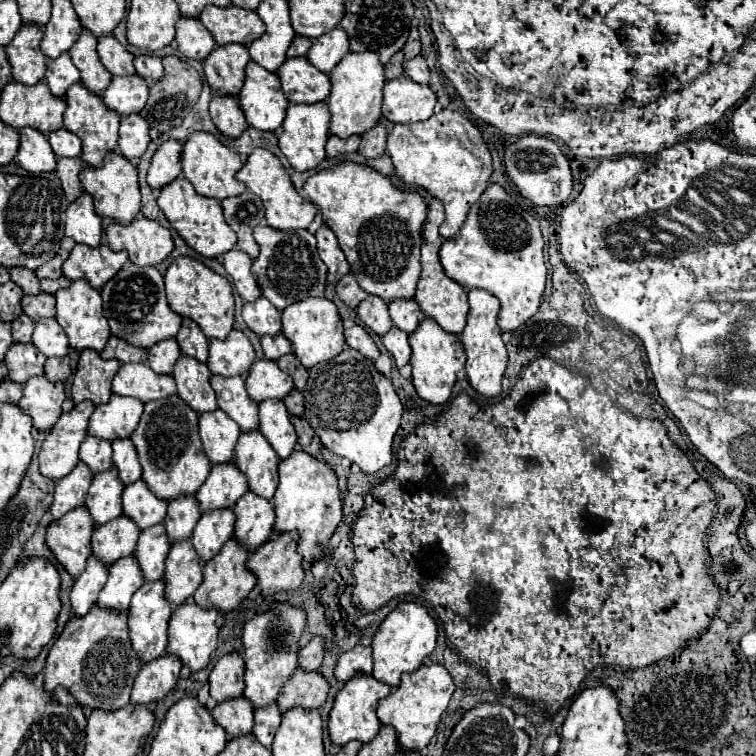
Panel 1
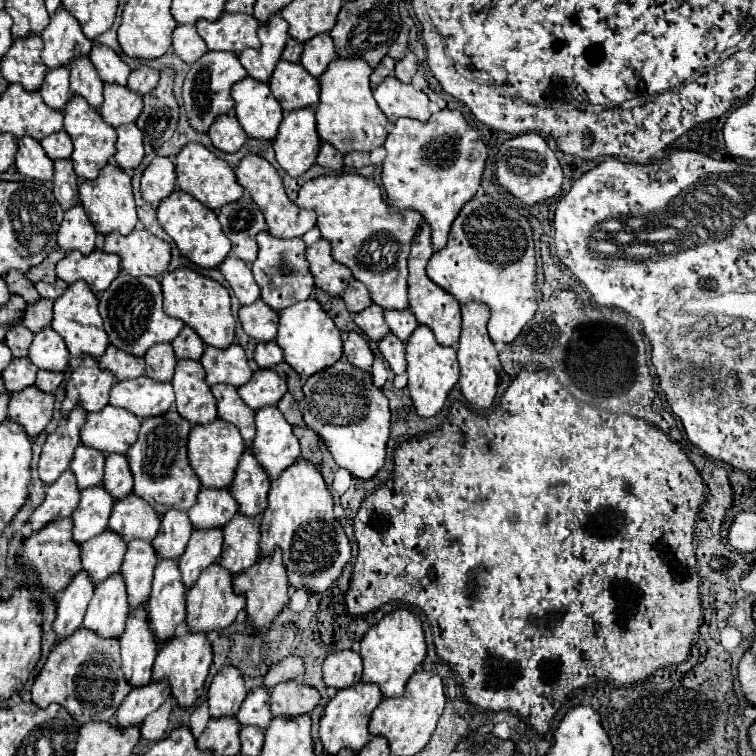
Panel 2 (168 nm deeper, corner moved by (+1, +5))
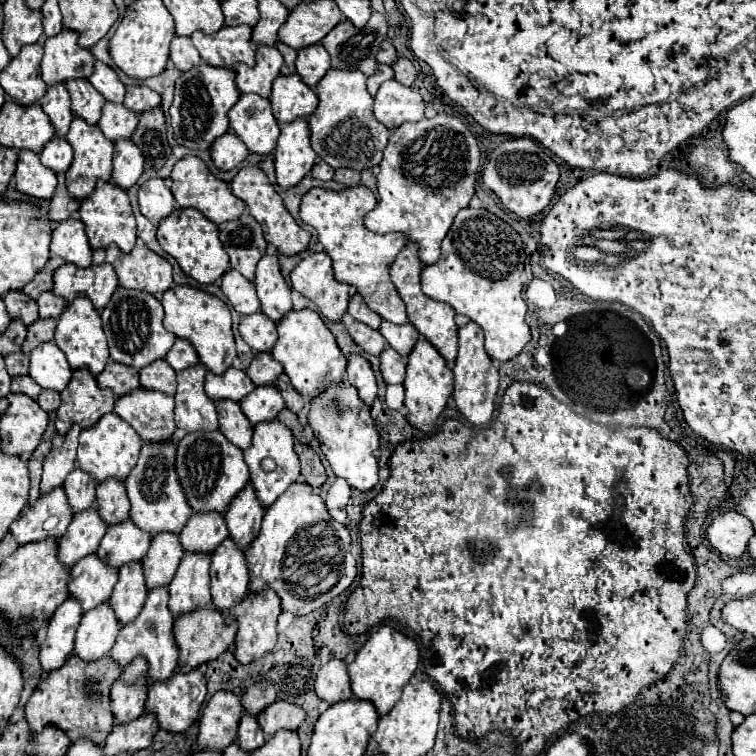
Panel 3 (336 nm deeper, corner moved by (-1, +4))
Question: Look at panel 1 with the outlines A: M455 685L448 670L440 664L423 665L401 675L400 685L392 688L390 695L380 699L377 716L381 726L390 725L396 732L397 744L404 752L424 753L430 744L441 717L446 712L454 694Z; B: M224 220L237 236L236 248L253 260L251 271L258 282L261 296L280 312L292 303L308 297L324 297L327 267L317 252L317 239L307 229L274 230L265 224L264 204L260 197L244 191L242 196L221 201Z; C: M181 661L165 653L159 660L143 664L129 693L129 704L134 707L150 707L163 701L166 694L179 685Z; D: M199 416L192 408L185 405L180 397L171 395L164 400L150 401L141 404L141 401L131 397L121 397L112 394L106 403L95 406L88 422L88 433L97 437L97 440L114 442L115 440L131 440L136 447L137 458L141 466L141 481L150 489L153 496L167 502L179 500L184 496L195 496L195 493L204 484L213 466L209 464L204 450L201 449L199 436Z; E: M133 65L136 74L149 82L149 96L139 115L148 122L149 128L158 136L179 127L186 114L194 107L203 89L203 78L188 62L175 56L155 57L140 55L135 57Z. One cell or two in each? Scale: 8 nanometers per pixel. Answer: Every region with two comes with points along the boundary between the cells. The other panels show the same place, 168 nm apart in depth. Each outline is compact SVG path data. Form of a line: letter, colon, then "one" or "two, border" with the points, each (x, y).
A: one
B: two, border (264, 224), (257, 225), (252, 231), (253, 238), (258, 245), (258, 253), (255, 260)
C: one
D: two, border (144, 404), (137, 426), (129, 436), (129, 439)
E: two, border (161, 59), (164, 73), (158, 80), (150, 83)

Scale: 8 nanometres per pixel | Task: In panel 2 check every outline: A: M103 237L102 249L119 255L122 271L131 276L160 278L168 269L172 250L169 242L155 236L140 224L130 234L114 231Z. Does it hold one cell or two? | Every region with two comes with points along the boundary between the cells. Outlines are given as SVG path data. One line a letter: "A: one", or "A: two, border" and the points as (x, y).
A: one

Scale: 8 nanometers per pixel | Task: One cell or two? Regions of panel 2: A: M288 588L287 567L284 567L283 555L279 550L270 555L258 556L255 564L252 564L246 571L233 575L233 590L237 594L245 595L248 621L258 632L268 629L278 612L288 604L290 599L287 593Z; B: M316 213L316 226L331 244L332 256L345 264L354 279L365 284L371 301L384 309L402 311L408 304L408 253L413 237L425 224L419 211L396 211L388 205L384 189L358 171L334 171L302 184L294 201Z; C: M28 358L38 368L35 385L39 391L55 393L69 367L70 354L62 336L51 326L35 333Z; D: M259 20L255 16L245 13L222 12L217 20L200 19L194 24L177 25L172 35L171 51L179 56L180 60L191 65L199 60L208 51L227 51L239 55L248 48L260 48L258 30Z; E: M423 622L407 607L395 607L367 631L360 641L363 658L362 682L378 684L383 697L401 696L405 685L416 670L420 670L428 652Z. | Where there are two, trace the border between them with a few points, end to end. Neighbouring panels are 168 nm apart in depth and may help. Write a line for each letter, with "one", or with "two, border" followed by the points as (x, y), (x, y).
A: one
B: one
C: two, border (38, 369), (59, 370), (64, 373)
D: two, border (196, 25), (197, 34), (208, 50)
E: one

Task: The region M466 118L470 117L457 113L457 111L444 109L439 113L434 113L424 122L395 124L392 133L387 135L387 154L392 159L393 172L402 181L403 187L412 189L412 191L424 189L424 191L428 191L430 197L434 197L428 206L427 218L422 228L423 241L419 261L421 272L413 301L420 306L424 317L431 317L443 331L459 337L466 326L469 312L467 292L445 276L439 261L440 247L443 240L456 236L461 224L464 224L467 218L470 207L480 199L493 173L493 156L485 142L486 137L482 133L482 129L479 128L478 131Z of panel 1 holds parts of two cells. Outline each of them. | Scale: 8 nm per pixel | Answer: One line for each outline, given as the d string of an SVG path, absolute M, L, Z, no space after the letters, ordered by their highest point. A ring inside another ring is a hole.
M444 109L439 113L434 113L430 119L415 123L395 124L390 135L387 135L387 154L392 159L393 172L406 189L417 191L424 189L428 191L433 200L441 201L444 208L445 218L439 227L441 240L448 240L456 236L461 224L464 224L468 211L473 203L476 203L489 184L493 173L493 156L485 142L486 137L482 129L476 129L470 121L468 115Z
M432 200L428 209L427 218L422 228L423 241L419 261L421 272L413 301L416 301L420 306L420 311L424 317L431 317L443 331L460 337L466 326L469 312L467 292L456 282L449 280L449 277L445 276L444 270L441 268L439 252L443 240L440 238L439 227L445 218L441 201Z

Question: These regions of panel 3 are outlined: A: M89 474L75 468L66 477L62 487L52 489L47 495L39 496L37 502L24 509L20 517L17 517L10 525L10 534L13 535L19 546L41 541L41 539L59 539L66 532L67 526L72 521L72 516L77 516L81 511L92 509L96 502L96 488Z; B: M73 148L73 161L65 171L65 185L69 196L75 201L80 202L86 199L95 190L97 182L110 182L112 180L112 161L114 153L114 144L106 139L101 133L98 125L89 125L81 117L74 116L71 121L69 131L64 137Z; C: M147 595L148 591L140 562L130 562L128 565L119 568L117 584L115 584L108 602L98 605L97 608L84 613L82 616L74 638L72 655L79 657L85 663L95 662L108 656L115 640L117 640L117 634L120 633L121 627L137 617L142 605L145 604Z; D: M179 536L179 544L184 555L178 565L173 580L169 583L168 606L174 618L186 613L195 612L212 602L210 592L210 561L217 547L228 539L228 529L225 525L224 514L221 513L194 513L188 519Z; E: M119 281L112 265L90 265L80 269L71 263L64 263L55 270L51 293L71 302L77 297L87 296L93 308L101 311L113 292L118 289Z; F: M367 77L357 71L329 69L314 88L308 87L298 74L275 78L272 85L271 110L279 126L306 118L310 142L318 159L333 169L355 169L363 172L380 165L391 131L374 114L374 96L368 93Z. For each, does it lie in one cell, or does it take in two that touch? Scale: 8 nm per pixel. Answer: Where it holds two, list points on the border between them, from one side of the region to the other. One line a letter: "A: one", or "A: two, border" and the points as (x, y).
A: two, border (63, 486), (62, 489), (66, 496), (66, 502), (72, 515)
B: one
C: two, border (108, 602), (116, 620), (122, 625)
D: two, border (184, 552), (198, 552), (211, 554)
E: one
F: two, border (314, 88), (313, 91), (318, 102), (312, 113), (306, 118)

